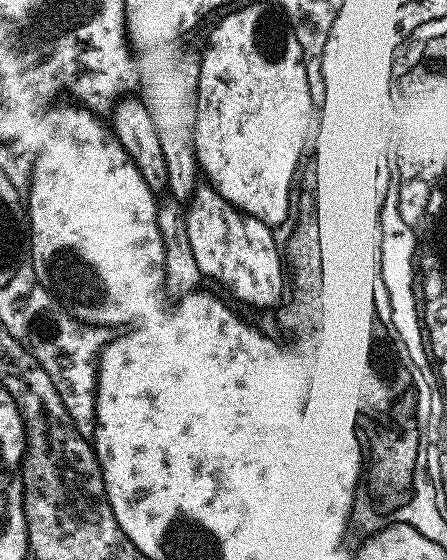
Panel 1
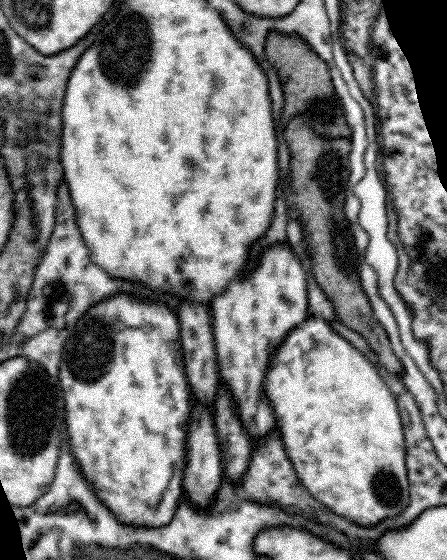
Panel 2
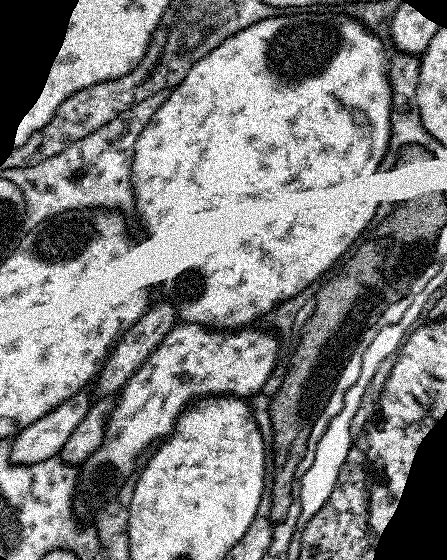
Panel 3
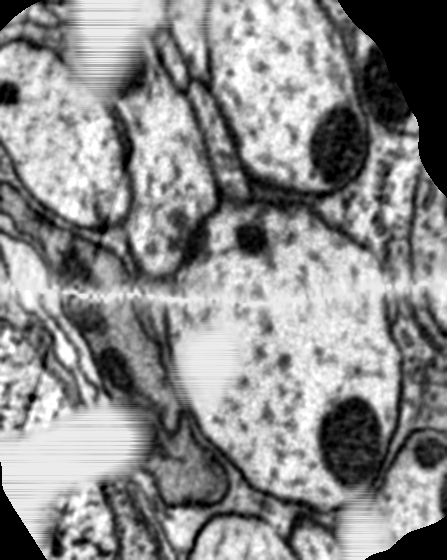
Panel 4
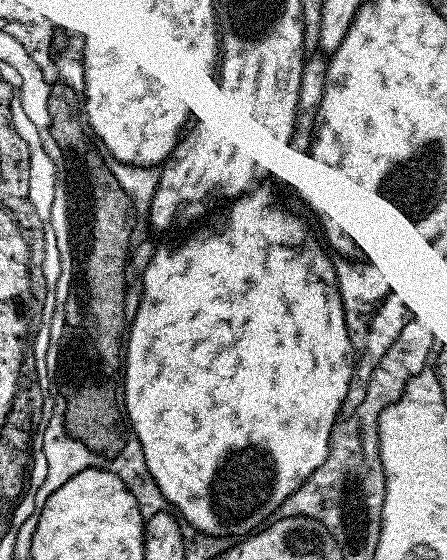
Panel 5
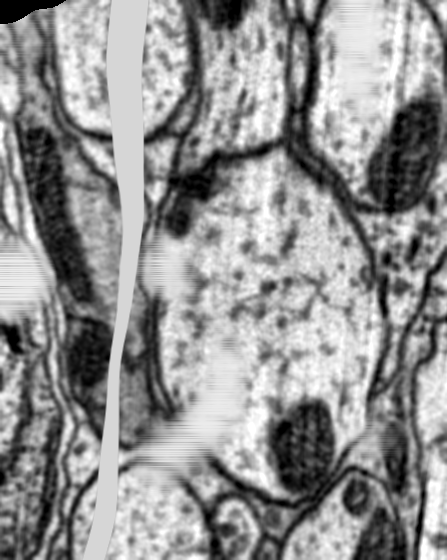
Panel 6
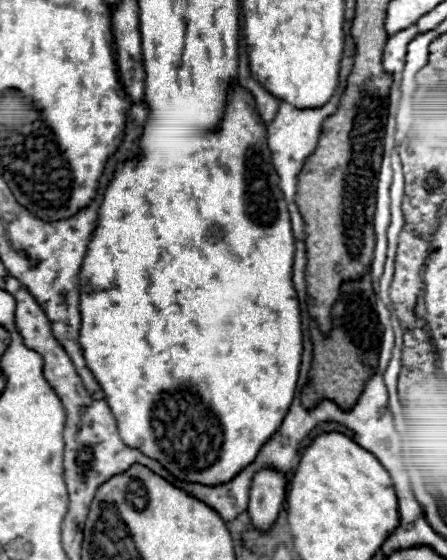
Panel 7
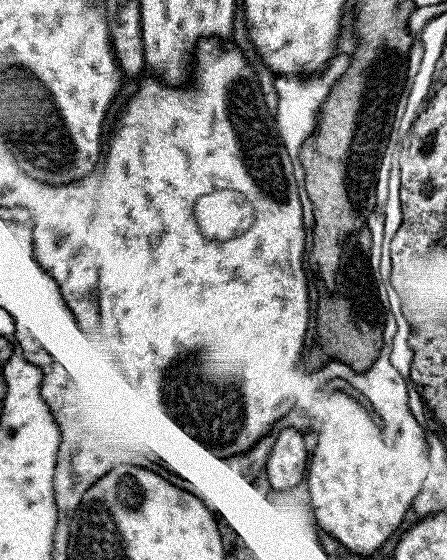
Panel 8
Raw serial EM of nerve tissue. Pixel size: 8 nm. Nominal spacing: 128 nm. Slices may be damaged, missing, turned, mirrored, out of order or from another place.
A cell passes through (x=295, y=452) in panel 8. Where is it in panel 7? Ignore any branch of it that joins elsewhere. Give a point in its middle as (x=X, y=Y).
(x=269, y=489)

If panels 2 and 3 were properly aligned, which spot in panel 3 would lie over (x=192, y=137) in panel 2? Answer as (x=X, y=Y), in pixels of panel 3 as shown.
(x=303, y=150)

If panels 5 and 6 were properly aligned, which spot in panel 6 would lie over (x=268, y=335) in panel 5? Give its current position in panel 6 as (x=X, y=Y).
(x=298, y=323)

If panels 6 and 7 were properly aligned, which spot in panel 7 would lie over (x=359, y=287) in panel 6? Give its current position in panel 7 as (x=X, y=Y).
(x=104, y=302)

